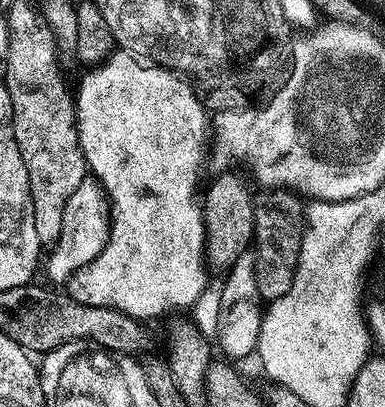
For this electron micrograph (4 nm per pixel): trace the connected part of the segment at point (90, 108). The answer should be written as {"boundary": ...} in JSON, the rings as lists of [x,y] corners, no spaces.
{"boundary":[[[116,49],[98,67],[88,70],[87,76],[79,83],[79,93],[74,96],[75,113],[79,125],[79,144],[83,150],[83,156],[87,162],[90,174],[103,184],[104,190],[109,195],[113,191],[127,191],[127,199],[131,199],[131,191],[151,191],[151,259],[147,263],[139,263],[139,255],[119,239],[119,243],[112,243],[109,239],[105,249],[93,261],[89,261],[81,269],[77,269],[65,284],[66,294],[70,295],[73,301],[81,301],[81,305],[97,305],[98,307],[115,307],[127,315],[143,317],[146,313],[149,318],[155,319],[174,307],[191,307],[199,299],[199,294],[207,287],[208,264],[205,262],[205,236],[203,234],[203,209],[200,196],[195,196],[195,182],[199,179],[199,166],[205,163],[205,148],[209,143],[209,115],[202,103],[195,88],[186,84],[184,78],[175,74],[174,71],[156,69],[151,65],[141,65],[140,60],[130,55],[125,50]]]}

